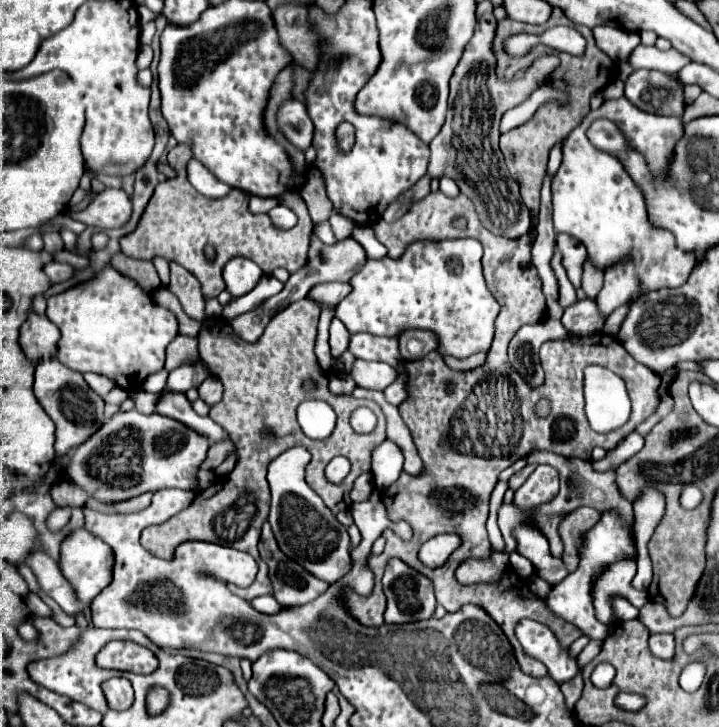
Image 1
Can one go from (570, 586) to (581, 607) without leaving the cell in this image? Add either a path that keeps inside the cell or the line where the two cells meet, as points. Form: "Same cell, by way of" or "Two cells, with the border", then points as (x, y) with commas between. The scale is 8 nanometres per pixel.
Same cell, by way of (573, 597)

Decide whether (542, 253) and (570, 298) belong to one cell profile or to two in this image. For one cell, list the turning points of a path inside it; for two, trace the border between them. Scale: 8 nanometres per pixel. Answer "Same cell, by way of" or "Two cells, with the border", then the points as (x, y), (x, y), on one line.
Two cells, with the border (557, 251), (555, 253), (555, 256), (552, 258), (551, 263), (554, 267), (555, 273), (557, 274), (557, 279), (559, 282), (559, 303), (565, 309)

